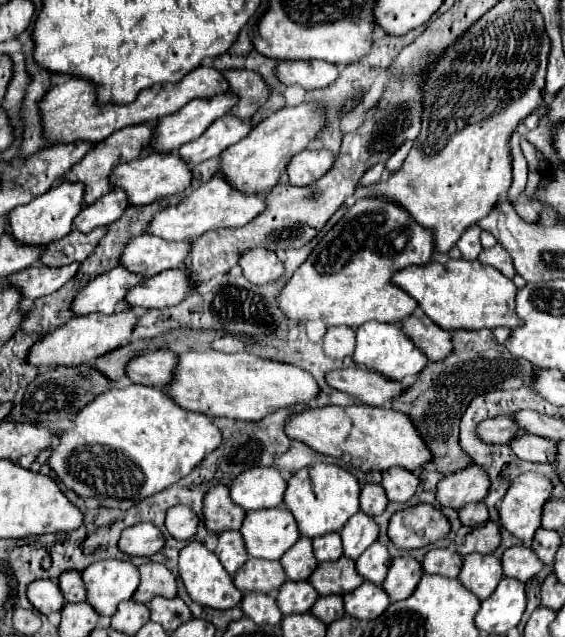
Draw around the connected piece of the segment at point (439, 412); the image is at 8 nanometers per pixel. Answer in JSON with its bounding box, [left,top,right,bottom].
[391,329,533,475]

